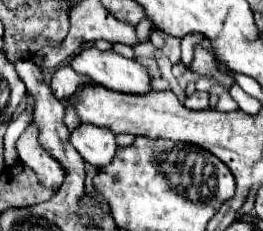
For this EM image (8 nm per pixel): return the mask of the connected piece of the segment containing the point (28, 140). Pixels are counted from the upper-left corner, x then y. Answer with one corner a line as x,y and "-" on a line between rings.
29,124
29,128
17,140
17,152
21,162
37,174
43,186
57,192
63,182
63,168
49,154
45,154
41,144
37,142
37,128
33,124

